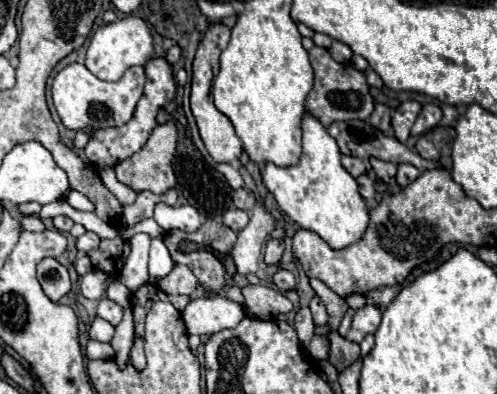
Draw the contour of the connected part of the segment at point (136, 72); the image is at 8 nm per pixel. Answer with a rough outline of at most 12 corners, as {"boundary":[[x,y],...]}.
{"boundary":[[84,64],[60,70],[54,106],[72,130],[126,124],[144,90],[144,68],[116,82]]}

